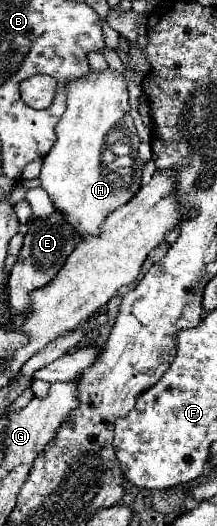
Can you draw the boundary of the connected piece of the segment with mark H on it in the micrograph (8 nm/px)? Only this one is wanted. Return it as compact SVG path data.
M108 67L104 71L90 71L84 77L70 79L66 83L64 93L66 93L66 111L56 125L58 139L50 149L50 153L44 157L40 181L42 189L50 195L54 207L66 215L66 221L72 223L72 227L78 231L80 237L98 235L98 227L102 225L106 215L118 209L122 203L128 203L128 199L136 195L136 191L140 189L140 179L144 169L144 163L138 157L140 137L130 115L128 81L124 73L118 73L116 69Z

